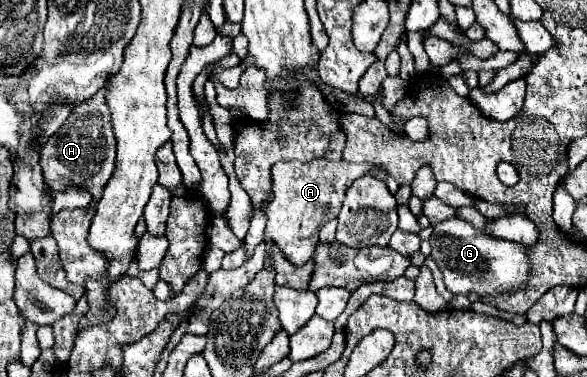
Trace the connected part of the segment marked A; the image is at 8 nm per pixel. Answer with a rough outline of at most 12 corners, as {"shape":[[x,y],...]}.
{"shape":[[314,160],[272,166],[272,246],[296,266],[372,166]]}

